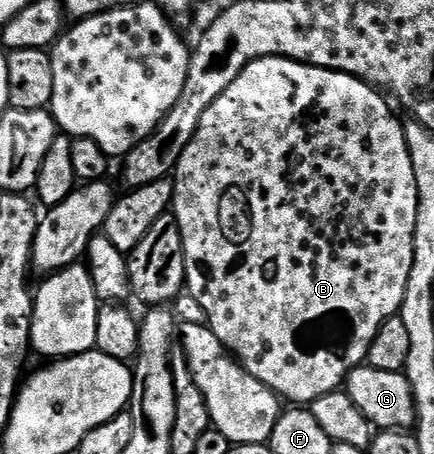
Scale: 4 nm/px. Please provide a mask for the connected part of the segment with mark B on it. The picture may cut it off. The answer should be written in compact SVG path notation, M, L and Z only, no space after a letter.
M263 57L246 66L242 75L238 75L238 79L234 79L234 83L230 83L230 87L226 87L226 91L222 91L222 95L218 95L218 99L214 99L210 107L206 107L202 115L202 123L198 123L198 131L194 131L194 139L190 139L190 147L182 151L182 159L178 159L176 164L171 212L182 231L182 247L186 259L187 296L190 295L196 300L197 307L204 312L203 320L212 328L214 335L218 335L218 339L228 349L228 352L244 366L244 370L254 375L254 379L270 387L276 392L277 397L288 403L311 403L317 401L322 395L337 392L347 382L348 374L367 362L370 343L374 341L374 335L378 335L378 327L386 323L386 319L399 314L402 299L406 295L406 279L410 279L410 267L414 267L414 223L418 223L418 183L414 183L414 163L410 163L410 151L401 118L396 118L392 114L391 107L379 96L383 97L368 82L359 81L358 78L351 77L349 73L339 73L317 65L303 65L302 62L293 61L290 57Z

